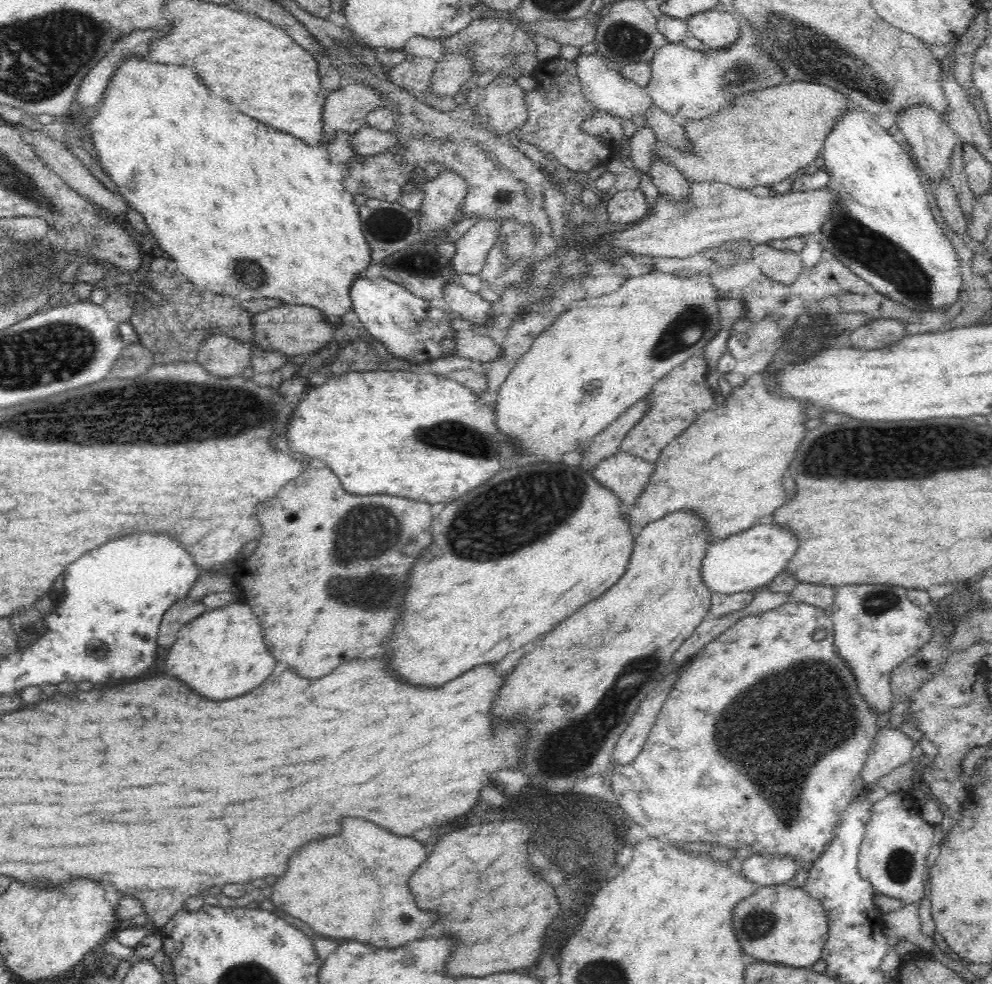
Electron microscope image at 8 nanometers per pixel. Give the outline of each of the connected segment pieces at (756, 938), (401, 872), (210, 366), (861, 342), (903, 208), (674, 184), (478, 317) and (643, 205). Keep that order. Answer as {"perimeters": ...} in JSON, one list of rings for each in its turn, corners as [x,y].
{"perimeters":[[[[792,883],[764,886],[736,904],[732,929],[748,961],[808,968],[822,959],[828,940],[828,912],[822,901]]],[[[348,818],[338,836],[306,842],[292,854],[288,872],[274,884],[272,902],[328,938],[350,938],[378,948],[396,948],[424,938],[438,914],[420,910],[408,890],[412,874],[426,862],[426,848],[372,822]]],[[[225,335],[206,338],[197,351],[195,360],[210,374],[228,378],[242,375],[250,363],[249,342],[242,343]]],[[[876,319],[852,332],[850,346],[862,350],[881,349],[904,336],[907,336],[907,331],[899,320]]],[[[856,106],[850,108],[850,110],[846,110],[846,112],[840,116],[840,120],[836,122],[836,126],[832,126],[832,132],[826,136],[823,145],[824,148],[822,148],[821,156],[825,162],[825,171],[829,174],[829,183],[826,187],[833,190],[841,201],[831,208],[831,215],[828,217],[828,220],[826,220],[825,225],[822,225],[820,234],[817,235],[820,247],[824,250],[829,250],[838,261],[845,264],[852,273],[868,282],[878,293],[892,299],[892,301],[898,304],[902,304],[912,310],[923,310],[924,312],[926,312],[926,310],[932,310],[932,308],[934,310],[940,310],[940,308],[952,307],[962,294],[966,272],[962,272],[954,245],[952,245],[952,242],[944,235],[940,223],[934,219],[932,209],[930,209],[930,205],[928,205],[926,190],[922,187],[922,182],[920,181],[920,172],[916,169],[916,164],[912,162],[908,153],[894,140],[894,136],[890,135],[887,130],[880,127],[880,125],[870,117],[867,111]]],[[[656,159],[650,165],[649,176],[658,192],[668,195],[672,201],[678,202],[690,194],[690,185],[686,177],[676,169],[676,166],[664,159]]],[[[450,281],[444,287],[444,300],[446,300],[448,308],[456,313],[459,318],[469,320],[474,325],[485,325],[485,322],[489,321],[491,317],[490,302],[482,299],[478,293],[469,292],[457,281]]],[[[641,189],[618,191],[607,204],[607,219],[620,227],[641,219],[648,210],[646,196]]]]}

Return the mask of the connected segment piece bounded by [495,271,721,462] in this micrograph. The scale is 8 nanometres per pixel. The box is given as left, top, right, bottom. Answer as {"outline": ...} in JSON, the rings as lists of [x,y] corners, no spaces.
{"outline":[[[652,271],[650,274],[644,274],[644,276],[628,278],[612,294],[606,294],[606,296],[600,296],[600,298],[574,299],[570,308],[562,311],[556,317],[556,322],[553,322],[548,330],[536,337],[530,350],[520,357],[516,366],[513,366],[512,372],[506,378],[506,382],[497,391],[498,398],[495,409],[498,428],[502,432],[506,432],[508,436],[512,436],[510,439],[516,440],[518,448],[526,456],[544,456],[546,460],[558,462],[558,460],[562,460],[564,454],[568,454],[568,456],[577,455],[578,452],[587,447],[592,438],[600,434],[609,424],[612,424],[625,410],[644,399],[663,376],[666,376],[668,372],[674,370],[676,366],[680,366],[691,356],[703,352],[704,346],[721,330],[720,310],[718,309],[720,297],[719,290],[712,284],[711,272],[702,271],[700,274],[694,274],[694,276],[688,276],[688,278],[685,278],[685,276],[680,278],[680,276],[674,276],[674,274]]]}

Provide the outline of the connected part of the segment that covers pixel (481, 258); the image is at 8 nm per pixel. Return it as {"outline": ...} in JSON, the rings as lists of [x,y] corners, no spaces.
{"outline":[[[490,220],[477,221],[456,242],[456,251],[451,258],[454,272],[458,275],[479,273],[482,271],[488,251],[497,243],[499,222]]]}

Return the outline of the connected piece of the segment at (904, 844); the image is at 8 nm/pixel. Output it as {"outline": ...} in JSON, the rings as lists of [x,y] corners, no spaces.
{"outline":[[[910,792],[892,793],[873,804],[871,818],[860,845],[858,874],[872,884],[876,895],[902,900],[906,905],[920,903],[924,894],[924,873],[931,863],[929,854],[935,838],[935,826],[920,817],[921,804]]]}

